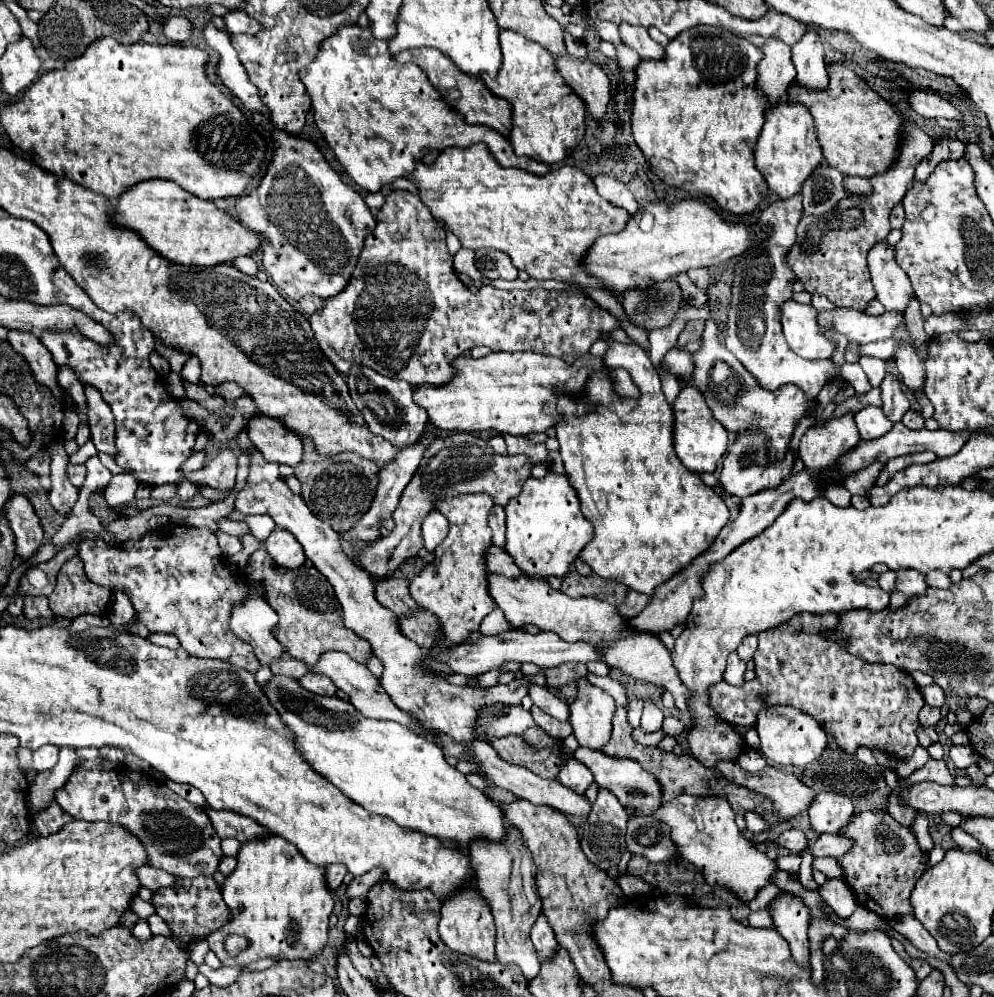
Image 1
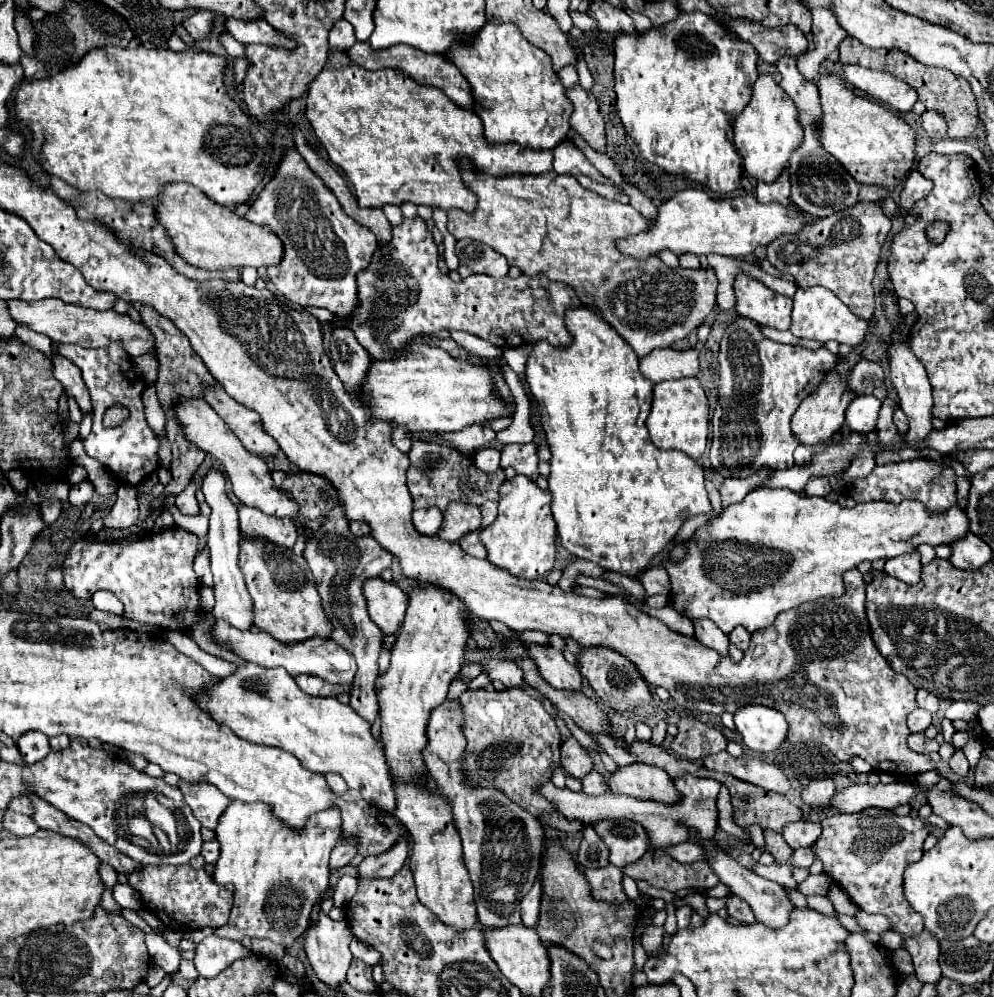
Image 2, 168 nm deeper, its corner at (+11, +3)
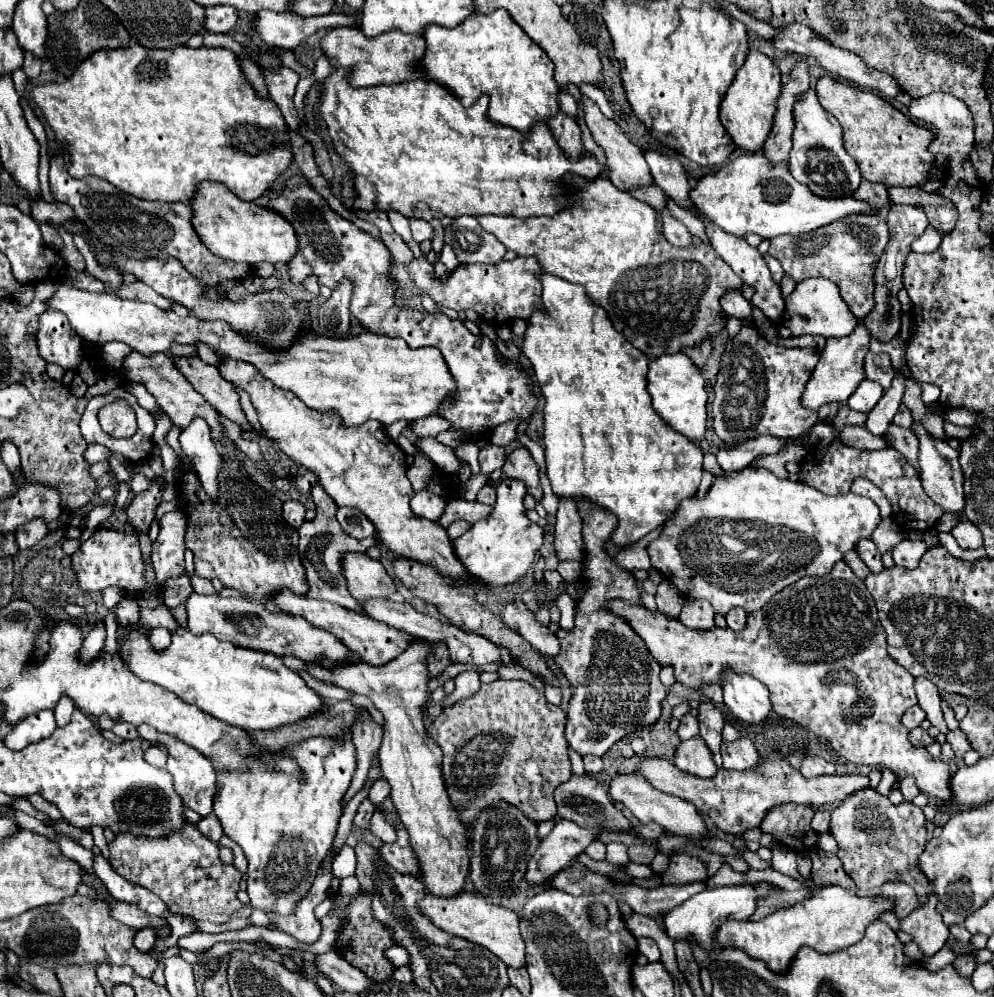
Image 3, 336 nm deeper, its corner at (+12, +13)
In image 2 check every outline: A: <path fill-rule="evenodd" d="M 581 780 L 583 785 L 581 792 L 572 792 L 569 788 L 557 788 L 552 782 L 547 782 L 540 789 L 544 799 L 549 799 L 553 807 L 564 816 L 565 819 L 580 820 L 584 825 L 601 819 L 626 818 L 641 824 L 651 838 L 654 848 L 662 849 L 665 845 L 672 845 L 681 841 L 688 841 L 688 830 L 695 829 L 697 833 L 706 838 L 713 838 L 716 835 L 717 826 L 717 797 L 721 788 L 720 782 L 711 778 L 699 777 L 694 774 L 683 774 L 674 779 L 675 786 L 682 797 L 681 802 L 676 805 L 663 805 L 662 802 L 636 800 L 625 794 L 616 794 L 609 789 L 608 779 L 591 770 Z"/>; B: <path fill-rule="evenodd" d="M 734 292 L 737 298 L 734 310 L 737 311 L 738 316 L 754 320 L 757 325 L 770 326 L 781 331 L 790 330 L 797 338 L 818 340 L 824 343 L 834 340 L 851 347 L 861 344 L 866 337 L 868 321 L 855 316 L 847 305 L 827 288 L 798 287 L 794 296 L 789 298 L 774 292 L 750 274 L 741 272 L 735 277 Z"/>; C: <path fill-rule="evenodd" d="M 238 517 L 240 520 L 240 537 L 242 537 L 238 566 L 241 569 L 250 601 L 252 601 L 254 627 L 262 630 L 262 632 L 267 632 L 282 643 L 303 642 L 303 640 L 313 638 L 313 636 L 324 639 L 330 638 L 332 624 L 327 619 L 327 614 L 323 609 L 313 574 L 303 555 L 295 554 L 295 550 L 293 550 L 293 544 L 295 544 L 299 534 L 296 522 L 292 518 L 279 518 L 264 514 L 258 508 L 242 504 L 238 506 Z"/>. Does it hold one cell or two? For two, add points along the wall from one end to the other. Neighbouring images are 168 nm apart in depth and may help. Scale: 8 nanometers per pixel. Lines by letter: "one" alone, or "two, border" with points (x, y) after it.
A: two, border (609, 790), (595, 795), (581, 791)
B: two, border (792, 298), (790, 314), (790, 329)
C: two, border (242, 537), (265, 537), (278, 545), (292, 548)

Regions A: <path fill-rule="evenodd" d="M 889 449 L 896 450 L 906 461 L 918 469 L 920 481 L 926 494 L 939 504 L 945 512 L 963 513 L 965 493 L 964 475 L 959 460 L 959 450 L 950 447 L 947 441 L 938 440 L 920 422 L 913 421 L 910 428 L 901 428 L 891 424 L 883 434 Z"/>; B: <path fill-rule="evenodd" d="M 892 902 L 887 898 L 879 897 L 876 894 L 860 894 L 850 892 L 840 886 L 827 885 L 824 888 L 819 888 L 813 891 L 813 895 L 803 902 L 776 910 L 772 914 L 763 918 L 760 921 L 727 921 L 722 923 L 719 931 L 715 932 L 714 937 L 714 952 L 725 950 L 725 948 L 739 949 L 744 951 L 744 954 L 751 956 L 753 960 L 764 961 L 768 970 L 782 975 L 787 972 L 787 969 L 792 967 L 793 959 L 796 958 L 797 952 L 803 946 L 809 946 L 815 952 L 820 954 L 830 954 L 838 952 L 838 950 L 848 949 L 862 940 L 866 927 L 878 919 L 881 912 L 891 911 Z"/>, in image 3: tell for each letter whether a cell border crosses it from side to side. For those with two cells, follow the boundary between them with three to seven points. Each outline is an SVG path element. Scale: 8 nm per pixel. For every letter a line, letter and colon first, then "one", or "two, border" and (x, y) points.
A: two, border (910, 428), (915, 433), (918, 443), (916, 457), (918, 469)
B: one

